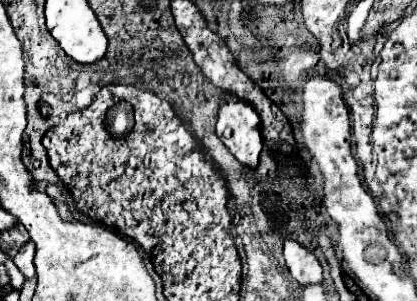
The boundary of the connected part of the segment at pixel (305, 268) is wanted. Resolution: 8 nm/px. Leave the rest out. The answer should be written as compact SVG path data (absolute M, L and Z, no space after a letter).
M285 241L285 263L289 267L289 273L293 275L293 279L299 281L299 285L309 285L309 283L321 283L321 265L317 261L317 257L307 251L303 245L299 245L297 241Z

